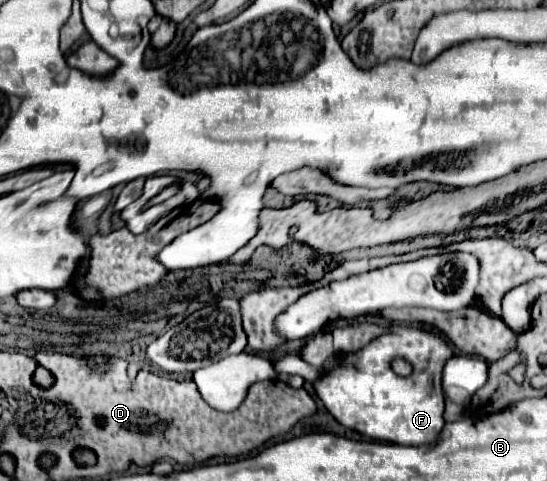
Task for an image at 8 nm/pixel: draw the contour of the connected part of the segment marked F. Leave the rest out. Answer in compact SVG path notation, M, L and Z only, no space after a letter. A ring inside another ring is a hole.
M390 324L386 332L366 344L366 348L354 354L340 354L336 366L314 382L314 390L326 410L350 430L372 440L402 446L430 444L444 428L442 368L450 356L454 356L454 350L442 332L434 328ZM396 356L412 364L414 372L408 378L392 372L390 362Z

